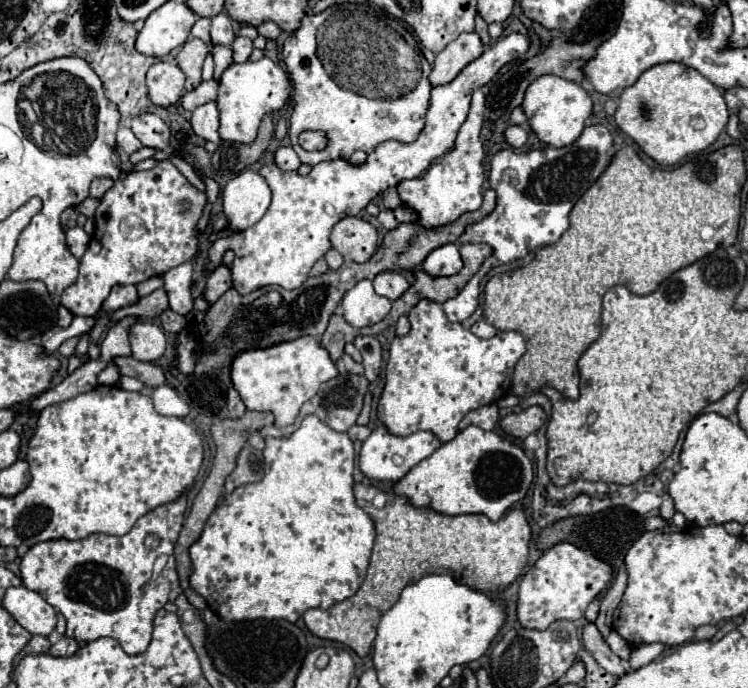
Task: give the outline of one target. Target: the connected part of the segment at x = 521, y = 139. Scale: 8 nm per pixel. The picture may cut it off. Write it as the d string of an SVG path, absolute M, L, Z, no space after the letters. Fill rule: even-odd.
M508 126L506 128L506 142L512 146L512 148L520 148L528 138L528 132L524 126Z

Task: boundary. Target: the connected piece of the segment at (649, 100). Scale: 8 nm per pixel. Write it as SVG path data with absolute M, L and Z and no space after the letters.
M668 62L668 64L652 66L638 78L636 84L628 86L620 94L620 102L614 118L618 128L626 132L646 156L650 156L660 166L674 166L687 155L700 152L708 148L712 142L716 142L716 138L728 124L728 108L726 108L722 90L716 88L710 80L706 80L700 72L684 64Z

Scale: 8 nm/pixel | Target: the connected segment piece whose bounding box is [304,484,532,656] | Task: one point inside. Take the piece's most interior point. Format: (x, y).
(484, 555)

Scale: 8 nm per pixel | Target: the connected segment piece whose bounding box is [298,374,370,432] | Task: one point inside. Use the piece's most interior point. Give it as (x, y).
(338, 403)

